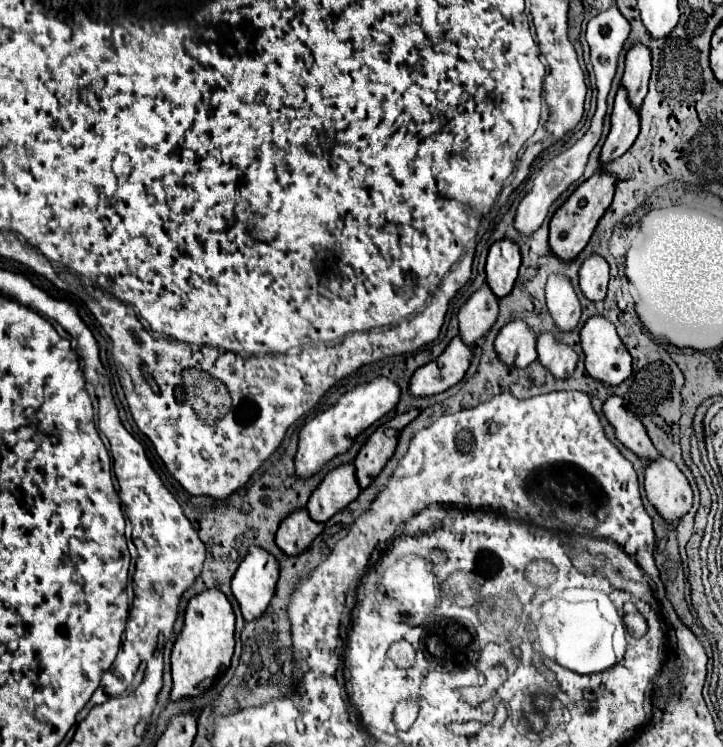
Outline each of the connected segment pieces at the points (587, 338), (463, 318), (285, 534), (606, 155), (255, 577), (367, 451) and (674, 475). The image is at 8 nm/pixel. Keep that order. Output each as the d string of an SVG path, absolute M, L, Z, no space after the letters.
M591 316L581 328L581 346L585 352L587 372L611 386L631 376L631 354L619 340L615 324L603 316Z
M485 284L459 310L459 334L465 344L475 344L489 332L499 314L497 296Z
M297 508L291 516L287 516L287 520L283 520L279 524L275 542L285 554L295 556L295 554L305 552L305 548L313 542L313 538L321 530L323 530L321 522L311 520L311 516L305 508Z
M621 86L615 96L615 106L611 112L611 132L603 144L601 160L609 162L625 154L633 146L637 134L639 134L639 112L629 102L627 90Z
M251 546L231 582L233 596L237 598L247 622L255 620L269 606L277 578L277 558L271 556L271 552L267 552L265 548Z
M409 410L405 414L399 414L395 418L391 418L389 422L381 424L363 444L363 448L359 450L357 458L355 458L355 468L357 468L357 478L359 478L359 486L367 488L371 484L371 480L383 470L385 462L393 456L395 446L397 446L397 438L399 432L419 416L421 410Z
M665 456L649 462L645 470L645 492L659 514L671 522L687 514L693 504L693 492L685 474Z

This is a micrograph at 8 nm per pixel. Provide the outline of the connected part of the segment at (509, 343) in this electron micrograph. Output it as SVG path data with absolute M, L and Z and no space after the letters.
M511 320L501 328L495 350L505 364L525 368L537 360L537 336L521 320Z

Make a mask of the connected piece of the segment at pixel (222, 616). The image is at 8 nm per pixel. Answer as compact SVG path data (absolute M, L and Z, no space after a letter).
M207 588L187 602L185 624L171 650L171 674L173 674L171 700L203 694L207 686L219 678L219 674L231 664L235 646L233 634L235 614L223 592L219 592L217 588Z

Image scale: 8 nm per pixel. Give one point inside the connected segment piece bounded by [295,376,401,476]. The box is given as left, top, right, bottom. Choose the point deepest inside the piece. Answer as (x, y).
(330, 433)

